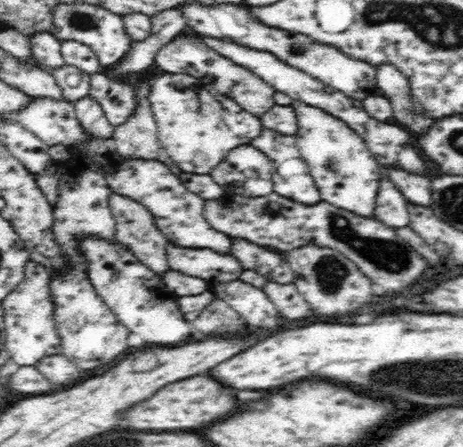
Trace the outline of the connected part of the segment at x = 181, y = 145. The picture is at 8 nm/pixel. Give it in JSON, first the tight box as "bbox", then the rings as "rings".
{"bbox":[150,74,262,174],"rings":[[[162,74],[158,80],[154,80],[150,102],[152,102],[152,112],[158,124],[159,142],[168,156],[172,158],[171,161],[176,162],[175,166],[182,168],[184,172],[208,174],[216,164],[220,164],[220,160],[232,148],[248,144],[262,132],[262,124],[254,114],[246,112],[234,100],[216,92],[214,86],[198,84],[196,78],[186,76],[186,74]]]}

